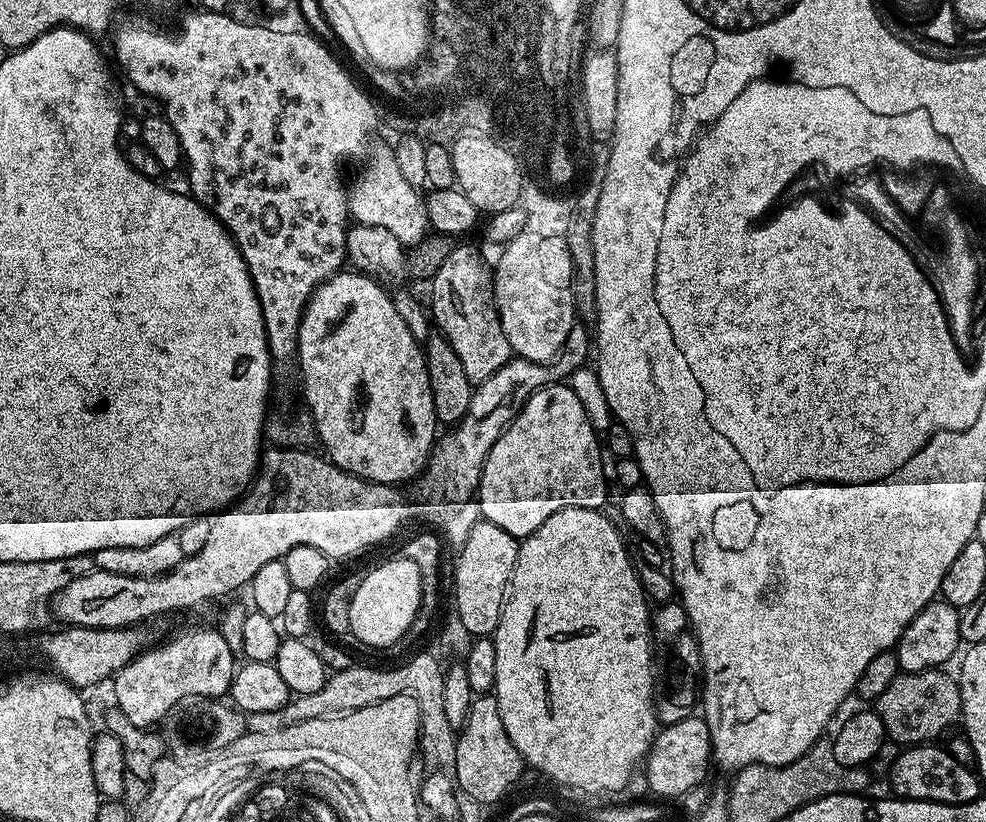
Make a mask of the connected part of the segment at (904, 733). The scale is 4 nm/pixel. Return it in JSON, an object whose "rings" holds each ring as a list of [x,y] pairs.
{"rings":[[[944,670],[901,671],[894,682],[890,682],[890,690],[885,690],[875,700],[874,710],[882,718],[882,726],[889,741],[897,740],[900,746],[936,742],[943,732],[961,723],[960,685],[955,675],[947,676]]]}

